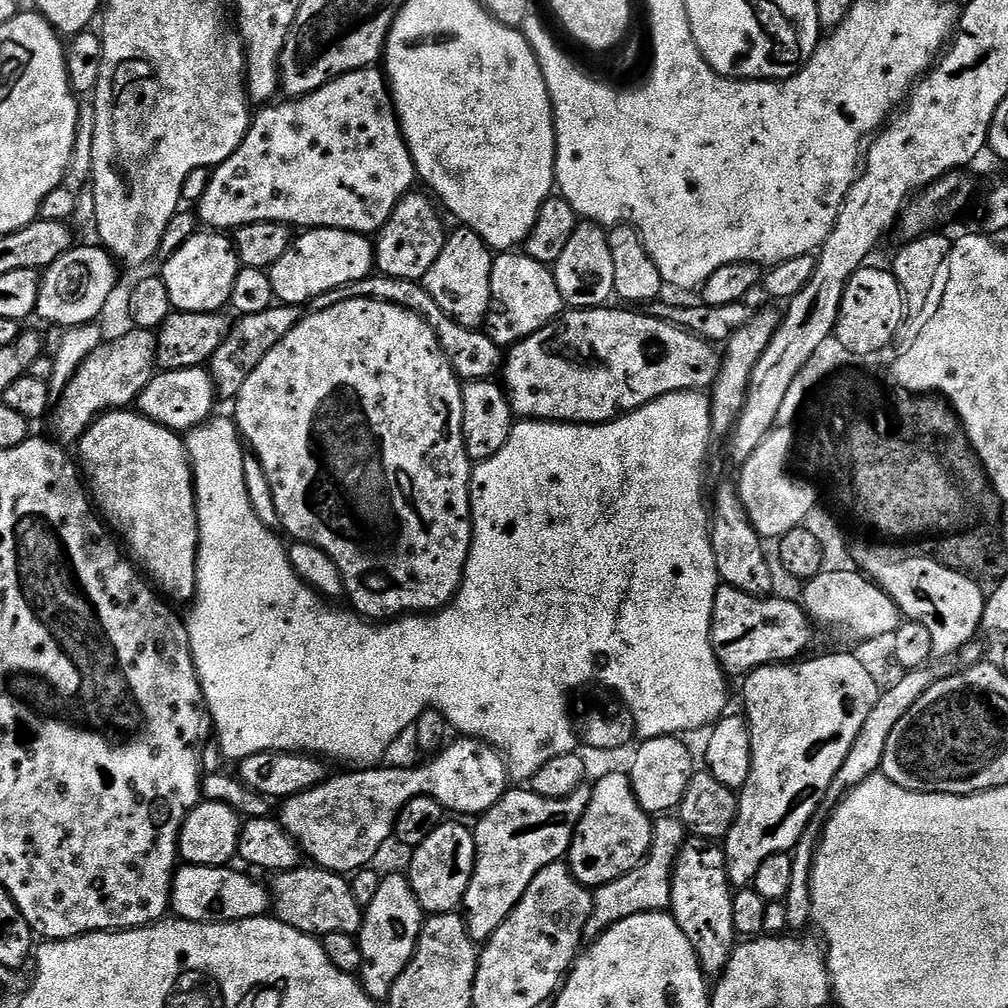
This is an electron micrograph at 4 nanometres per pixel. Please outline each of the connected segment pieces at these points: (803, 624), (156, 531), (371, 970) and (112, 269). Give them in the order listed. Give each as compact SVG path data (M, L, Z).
M722 586L716 591L712 615L712 645L725 673L743 677L756 668L777 662L792 662L808 648L813 621L795 600L751 596L737 588Z
M113 410L97 416L95 422L84 431L78 448L78 464L87 491L107 527L123 541L126 548L128 543L127 551L134 557L135 563L165 597L173 596L168 597L173 601L191 601L196 594L200 531L196 517L196 484L192 481L192 464L188 460L185 441L166 426L140 415L139 411Z
M388 874L376 888L372 901L364 908L364 921L358 933L362 950L362 966L358 979L370 998L387 1001L392 994L394 982L406 970L414 958L420 932L424 928L426 913L410 886L407 875Z
M74 246L45 269L41 277L35 315L61 328L93 323L100 316L106 299L120 282L118 264L107 249L94 246Z

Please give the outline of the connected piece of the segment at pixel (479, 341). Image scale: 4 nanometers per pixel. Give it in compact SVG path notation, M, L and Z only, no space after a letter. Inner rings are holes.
M373 274L367 276L364 280L346 286L338 286L338 290L330 290L324 296L319 296L314 301L314 308L315 310L326 310L338 302L346 302L353 298L358 300L386 300L390 304L396 304L400 308L405 308L408 312L415 312L416 315L421 316L426 322L426 326L430 326L430 330L434 330L446 358L452 363L452 368L461 381L491 380L501 371L505 357L501 345L493 342L487 331L467 328L458 322L454 322L454 318L446 315L442 306L438 306L438 302L434 302L434 298L430 298L430 294L419 280L403 280L393 276Z

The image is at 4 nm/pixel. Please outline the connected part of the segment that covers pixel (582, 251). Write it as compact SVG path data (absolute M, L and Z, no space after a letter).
M577 223L570 242L562 249L562 258L555 262L554 271L558 294L562 294L569 309L605 307L614 296L614 254L610 254L608 232L599 224Z

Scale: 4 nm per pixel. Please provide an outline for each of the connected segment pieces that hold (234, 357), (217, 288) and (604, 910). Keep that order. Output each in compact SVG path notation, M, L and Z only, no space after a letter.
M277 302L272 307L262 310L262 314L240 316L237 324L235 321L229 327L222 346L218 346L218 350L214 350L211 360L206 365L216 384L217 393L223 399L225 396L228 402L235 401L242 386L246 386L246 378L250 378L250 374L254 374L258 362L262 362L262 358L266 358L266 354L270 354L270 350L274 350L274 346L278 346L278 342L282 338L286 338L286 334L290 334L290 330L294 330L294 326L305 314L303 307Z
M200 230L191 236L169 260L163 261L162 279L171 307L178 312L220 312L231 301L234 278L238 278L240 257L233 241L216 230Z
M664 814L655 821L652 830L652 849L644 861L622 878L595 889L592 898L592 913L588 919L588 932L599 934L614 926L620 920L643 912L662 912L672 902L672 873L676 869L676 859L684 846L686 829L672 814Z

